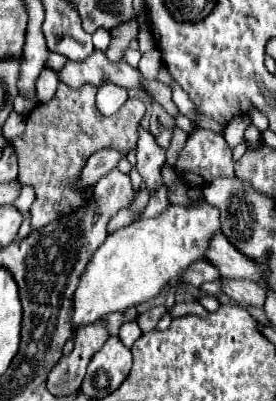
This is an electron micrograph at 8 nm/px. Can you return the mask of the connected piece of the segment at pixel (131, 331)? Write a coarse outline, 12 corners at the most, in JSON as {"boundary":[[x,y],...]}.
{"boundary":[[127,321],[119,331],[125,347],[131,347],[141,329],[135,321]]}

